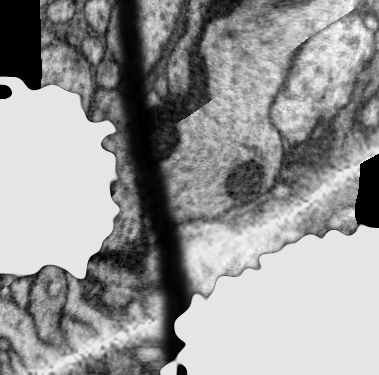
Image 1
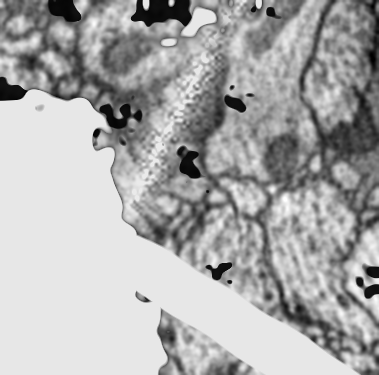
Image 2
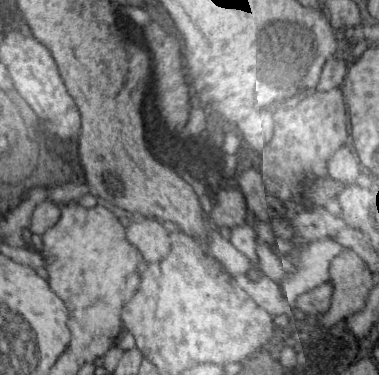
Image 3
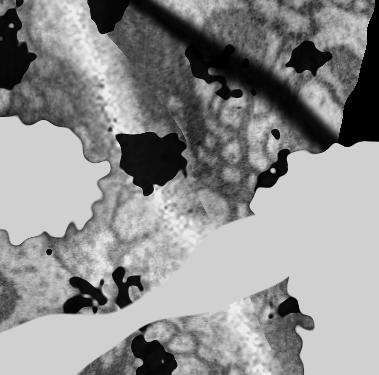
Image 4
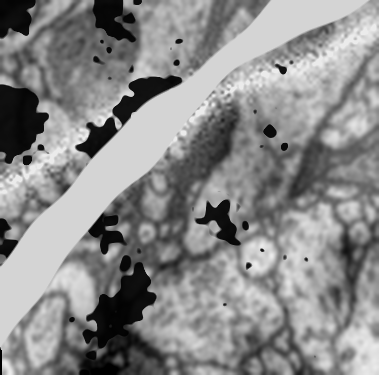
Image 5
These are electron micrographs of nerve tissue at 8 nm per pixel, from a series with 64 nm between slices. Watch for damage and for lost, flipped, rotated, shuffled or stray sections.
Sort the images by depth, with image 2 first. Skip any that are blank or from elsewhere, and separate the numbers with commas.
2, 1, 3, 5, 4

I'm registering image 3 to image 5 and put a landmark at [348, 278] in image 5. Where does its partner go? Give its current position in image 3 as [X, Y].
[54, 278]

